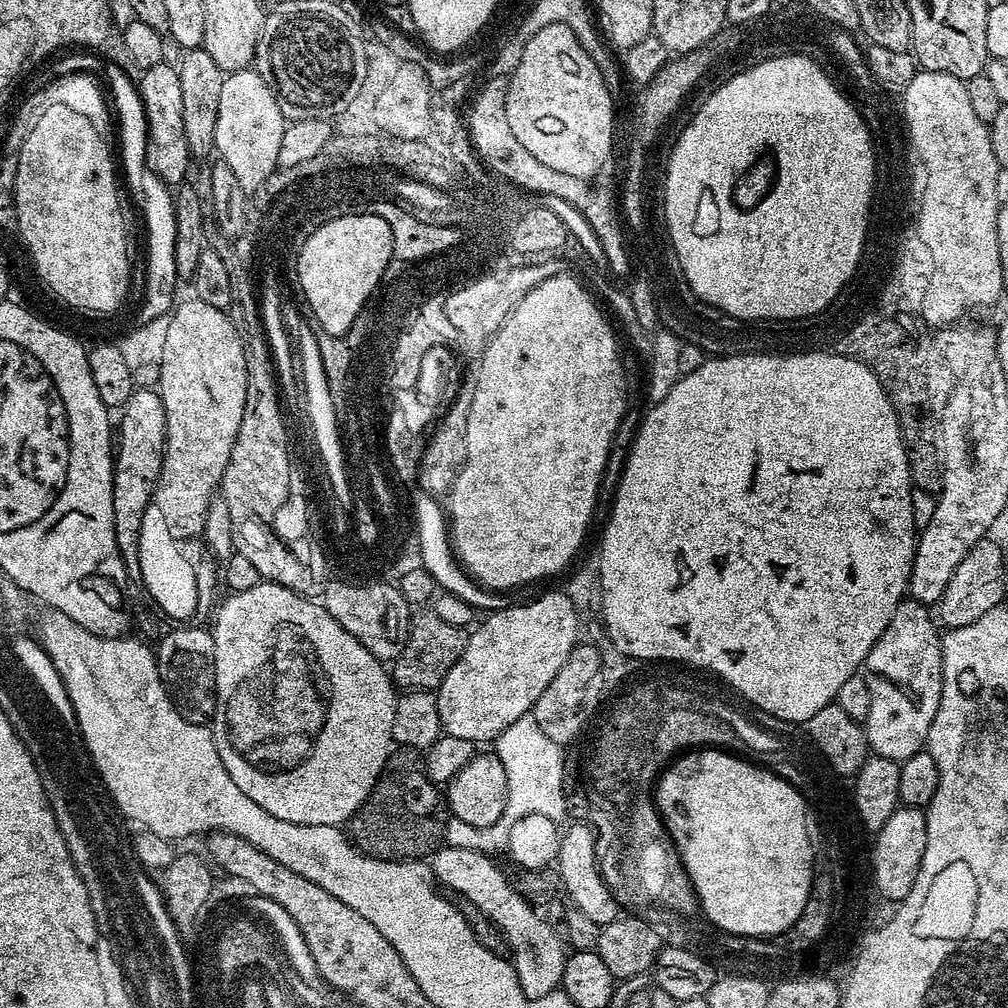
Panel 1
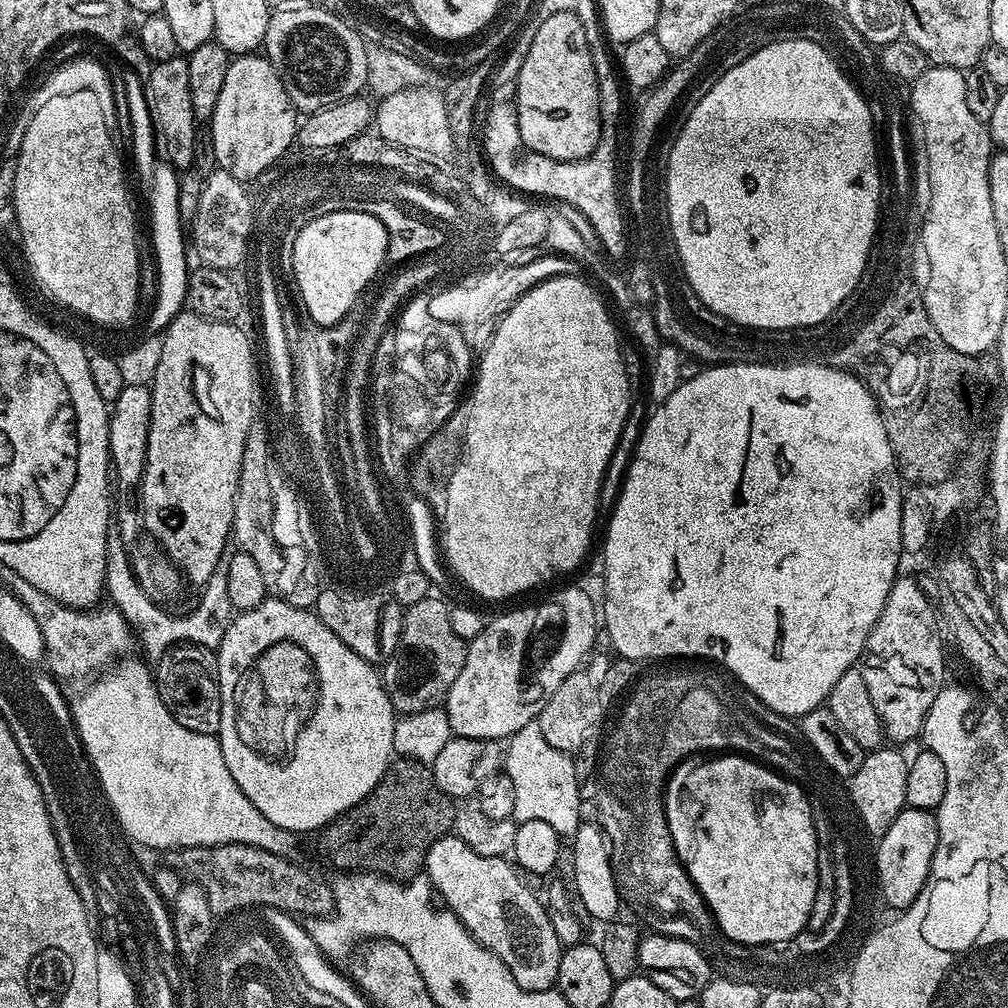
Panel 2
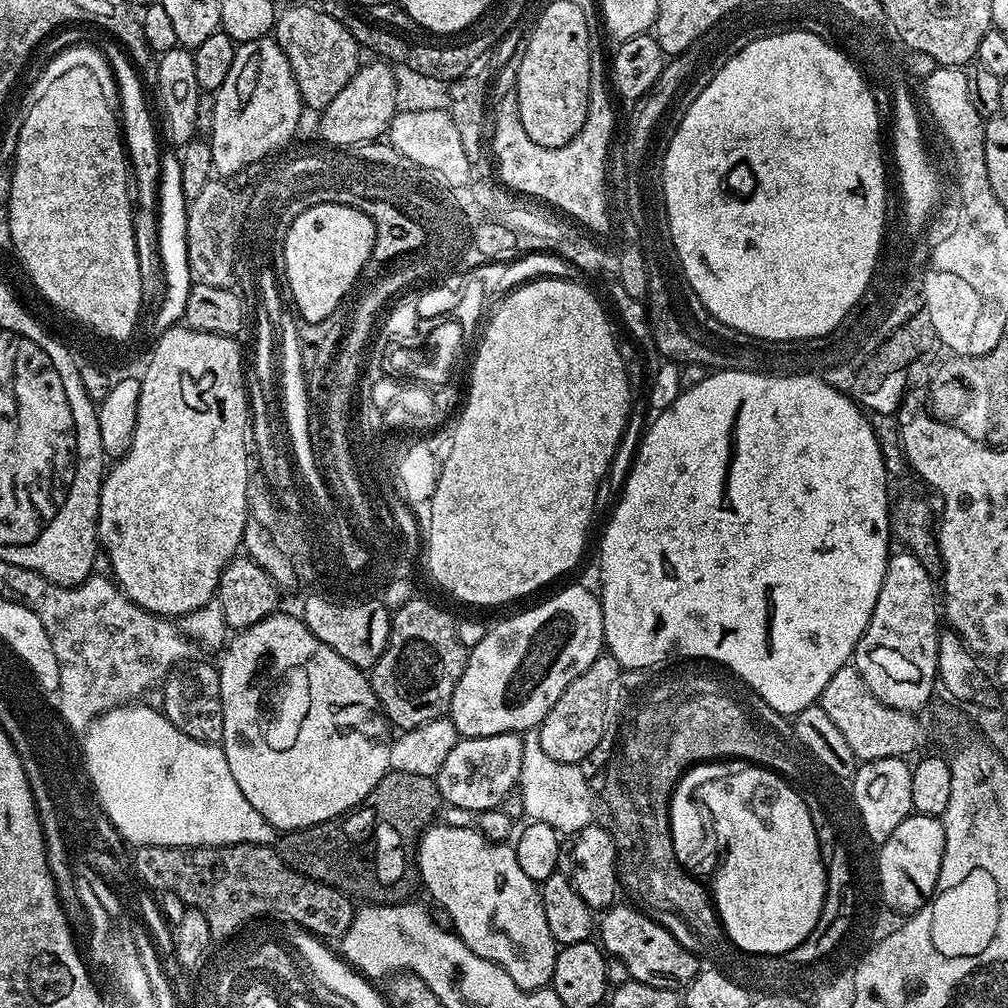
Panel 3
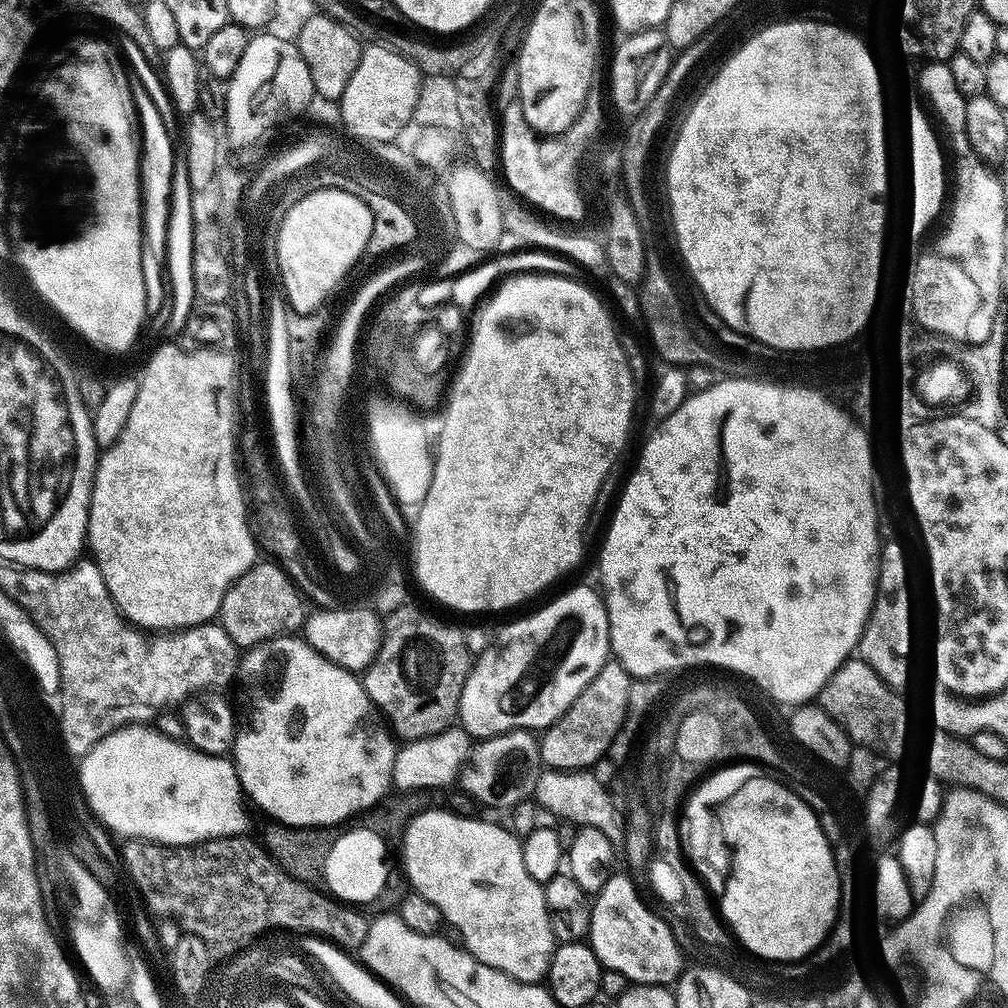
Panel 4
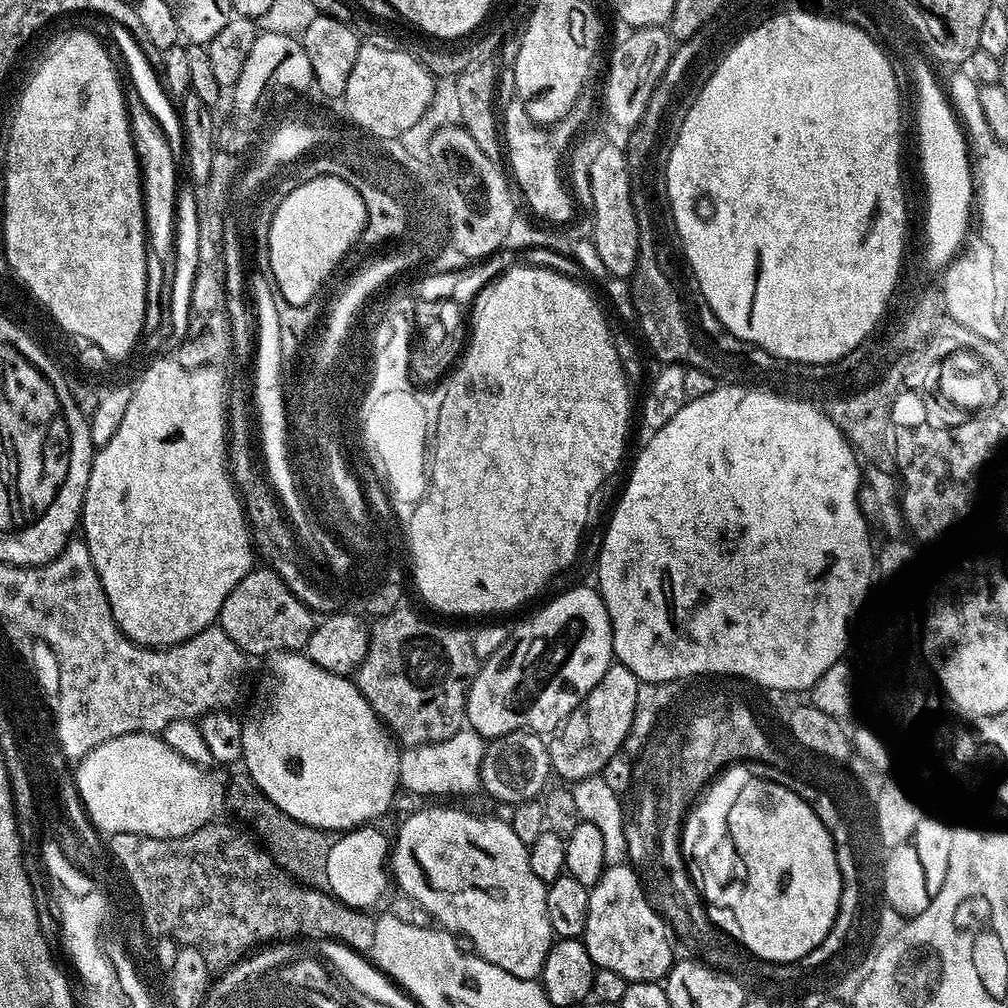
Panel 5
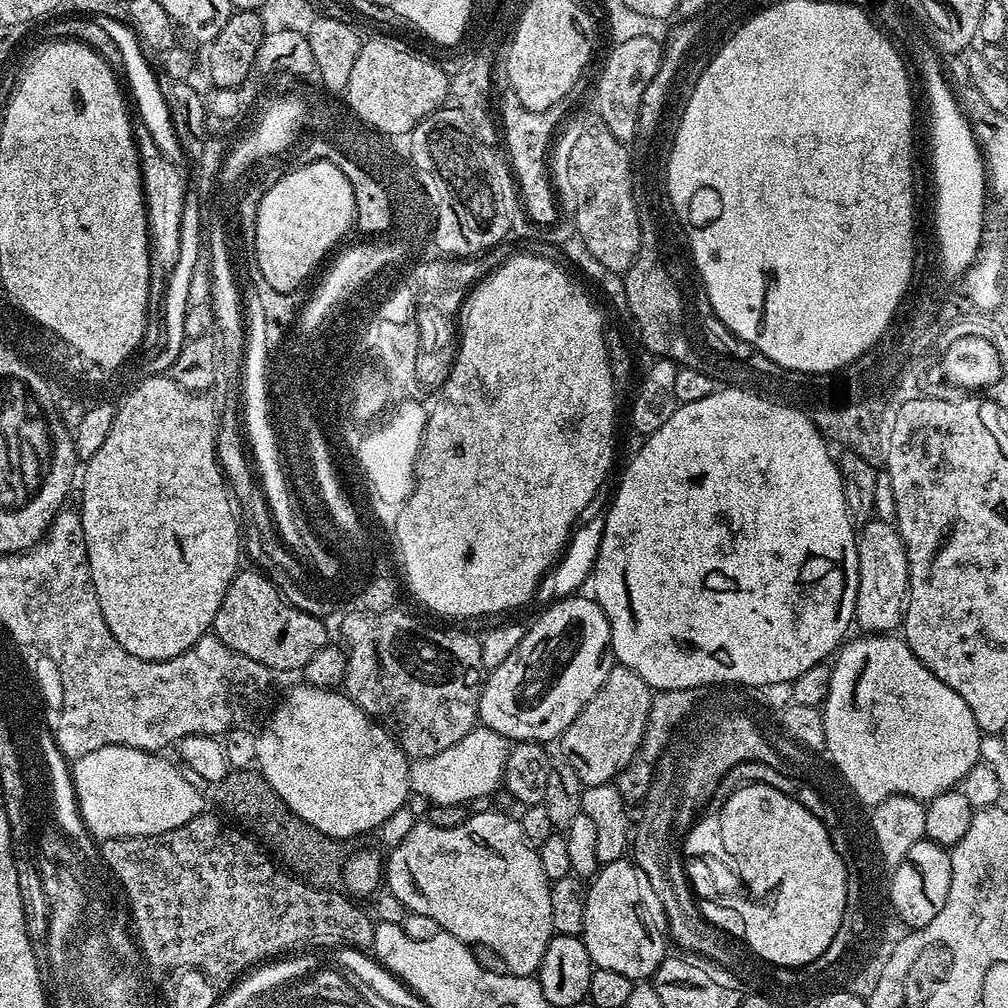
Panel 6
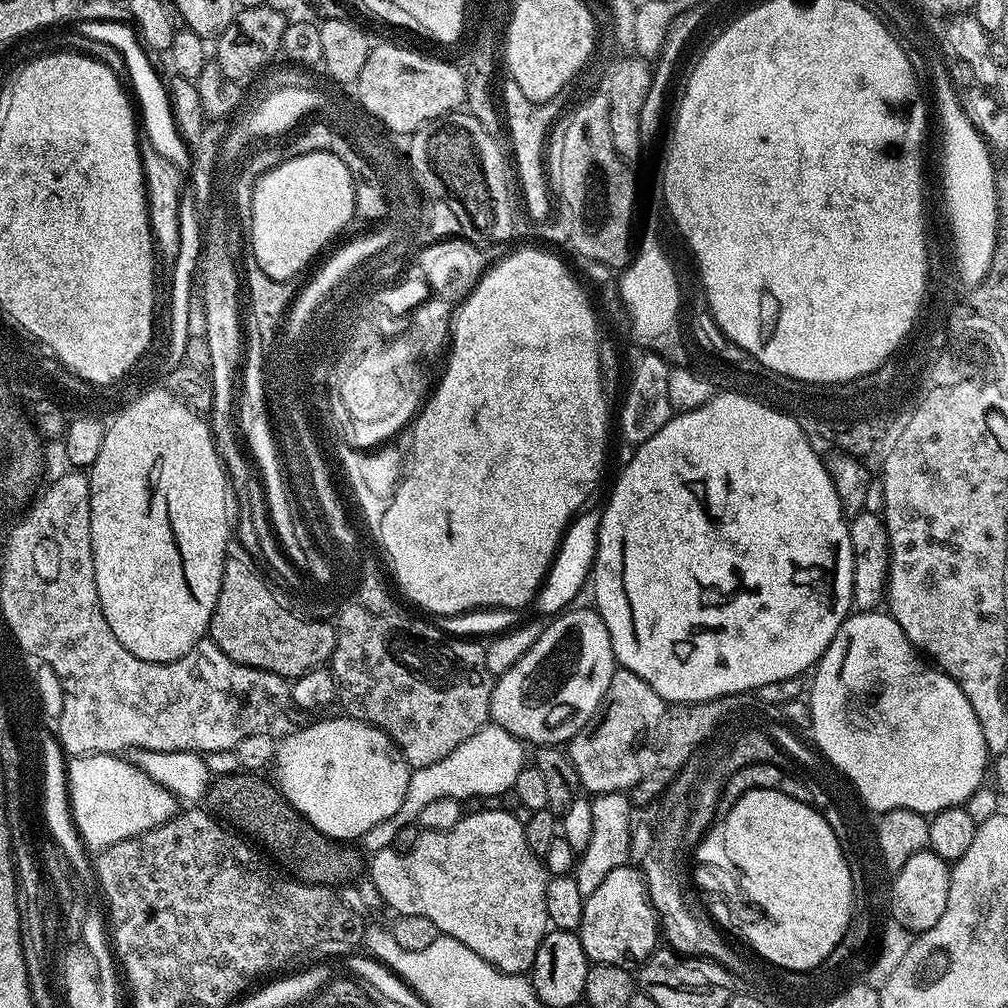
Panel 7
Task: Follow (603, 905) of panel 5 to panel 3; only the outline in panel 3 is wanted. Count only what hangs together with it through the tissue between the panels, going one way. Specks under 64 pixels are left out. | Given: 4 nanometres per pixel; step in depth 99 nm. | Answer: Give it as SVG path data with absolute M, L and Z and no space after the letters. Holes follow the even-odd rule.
M620 902L607 909L598 920L599 943L609 957L623 962L629 977L650 986L683 990L693 980L702 964L697 955L683 948L670 933L635 906Z

